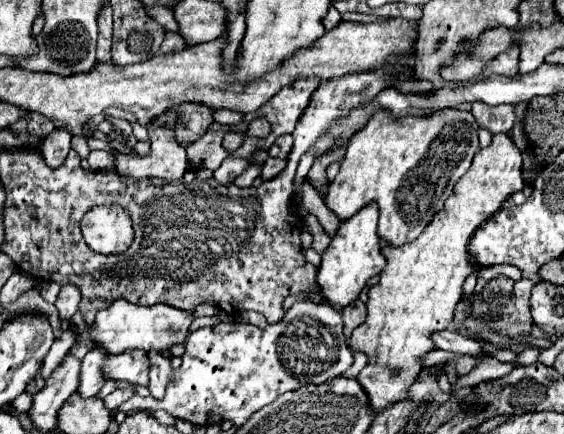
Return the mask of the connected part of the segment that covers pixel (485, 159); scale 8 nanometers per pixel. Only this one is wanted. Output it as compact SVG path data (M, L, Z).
M495 134L493 142L475 154L471 168L455 184L453 194L445 200L445 208L433 216L423 234L397 250L381 248L387 264L379 274L379 284L369 290L367 320L347 338L349 350L359 350L369 358L357 382L365 390L373 414L409 396L411 384L423 370L423 354L435 350L431 336L445 330L453 320L463 282L473 272L467 252L473 232L517 190L523 190L521 152L507 134Z

